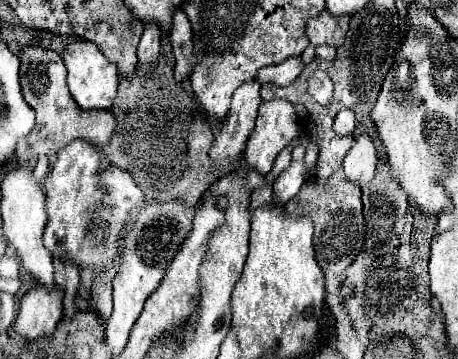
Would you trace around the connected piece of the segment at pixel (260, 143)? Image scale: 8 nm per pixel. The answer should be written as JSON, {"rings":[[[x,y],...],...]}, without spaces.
{"rings":[[[288,100],[262,102],[256,126],[246,142],[244,158],[248,166],[256,168],[262,176],[272,170],[276,156],[298,136],[298,116]]]}

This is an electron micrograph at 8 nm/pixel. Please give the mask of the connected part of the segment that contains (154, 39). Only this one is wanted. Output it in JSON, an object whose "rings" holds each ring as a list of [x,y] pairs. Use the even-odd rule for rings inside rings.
{"rings":[[[152,22],[146,24],[144,34],[138,44],[138,64],[144,66],[156,66],[156,60],[160,56],[160,28]]]}

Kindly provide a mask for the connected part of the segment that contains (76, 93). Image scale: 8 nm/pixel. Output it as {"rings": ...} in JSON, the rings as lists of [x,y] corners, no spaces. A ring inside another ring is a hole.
{"rings":[[[78,40],[70,42],[62,54],[64,64],[68,68],[68,88],[74,100],[82,110],[110,110],[114,98],[116,98],[116,88],[120,82],[116,64],[112,64],[94,42],[88,40]]]}

